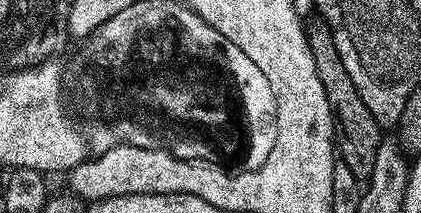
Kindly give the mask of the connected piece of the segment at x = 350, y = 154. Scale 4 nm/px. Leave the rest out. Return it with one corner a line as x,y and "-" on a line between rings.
323,19
308,21
306,32
310,51
314,55
314,65
318,67
318,77
330,99
332,119
336,123
335,136
338,138
338,157
343,168
349,169
359,179
368,179
374,170
379,145
382,140
382,126
370,115
370,107
362,103
362,95
358,95
358,87
354,87
354,79
350,79
346,66
342,63
342,55
338,55
338,47
334,47
334,35

